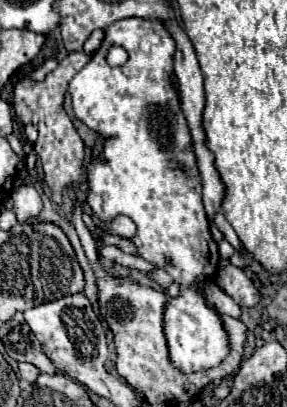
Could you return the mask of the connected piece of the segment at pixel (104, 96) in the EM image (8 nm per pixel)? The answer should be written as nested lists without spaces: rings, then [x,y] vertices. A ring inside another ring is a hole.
[[[124,18],[124,20],[118,20],[114,22],[112,26],[106,28],[106,36],[100,44],[100,48],[90,56],[90,62],[72,78],[70,82],[70,96],[72,96],[72,106],[74,106],[74,114],[78,120],[82,120],[90,130],[94,130],[100,138],[104,138],[104,146],[102,146],[102,154],[98,156],[98,160],[92,160],[88,166],[86,166],[86,186],[88,186],[88,192],[86,192],[86,202],[88,206],[92,208],[94,216],[104,222],[106,226],[112,224],[112,220],[116,216],[128,216],[134,220],[136,224],[136,234],[132,238],[128,238],[134,246],[136,246],[136,256],[148,260],[150,264],[154,264],[154,270],[152,272],[146,272],[148,278],[152,278],[158,286],[164,288],[170,288],[172,282],[176,282],[180,286],[180,296],[176,298],[170,298],[168,296],[168,302],[166,302],[166,308],[164,308],[164,336],[166,336],[166,342],[168,342],[168,352],[170,352],[170,362],[172,366],[176,366],[182,374],[192,374],[192,372],[200,372],[200,370],[208,370],[208,368],[216,368],[220,366],[220,362],[224,362],[224,358],[230,354],[230,340],[228,340],[228,334],[222,326],[222,320],[216,312],[216,308],[212,304],[208,304],[208,300],[204,298],[202,290],[204,286],[208,284],[210,278],[216,278],[216,272],[218,272],[218,244],[214,242],[212,234],[210,234],[210,228],[208,228],[208,218],[206,218],[206,212],[204,212],[204,204],[202,204],[202,182],[200,182],[200,172],[198,172],[198,166],[196,166],[196,154],[192,150],[192,134],[188,134],[188,122],[182,114],[182,108],[180,108],[180,100],[178,100],[178,94],[176,94],[176,88],[174,88],[174,82],[172,82],[172,54],[174,54],[174,40],[172,36],[168,34],[168,30],[162,26],[162,22],[158,20],[142,20],[142,18]],[[112,44],[118,44],[118,46],[124,46],[128,50],[128,56],[130,56],[130,62],[126,62],[126,66],[118,66],[118,68],[112,68],[108,62],[106,62],[106,54],[108,54],[108,48]]]

